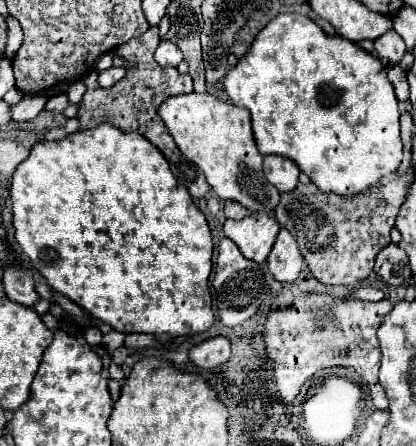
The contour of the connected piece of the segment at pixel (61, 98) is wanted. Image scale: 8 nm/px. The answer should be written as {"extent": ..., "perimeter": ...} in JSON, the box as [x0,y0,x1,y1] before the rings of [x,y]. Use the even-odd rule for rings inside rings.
{"extent":[45,93,69,113],"perimeter":[[[63,93],[63,95],[53,95],[53,97],[49,97],[47,103],[45,103],[45,111],[57,111],[57,113],[61,113],[67,105],[69,105],[69,103],[67,103],[67,95],[65,95],[65,93]]]}

